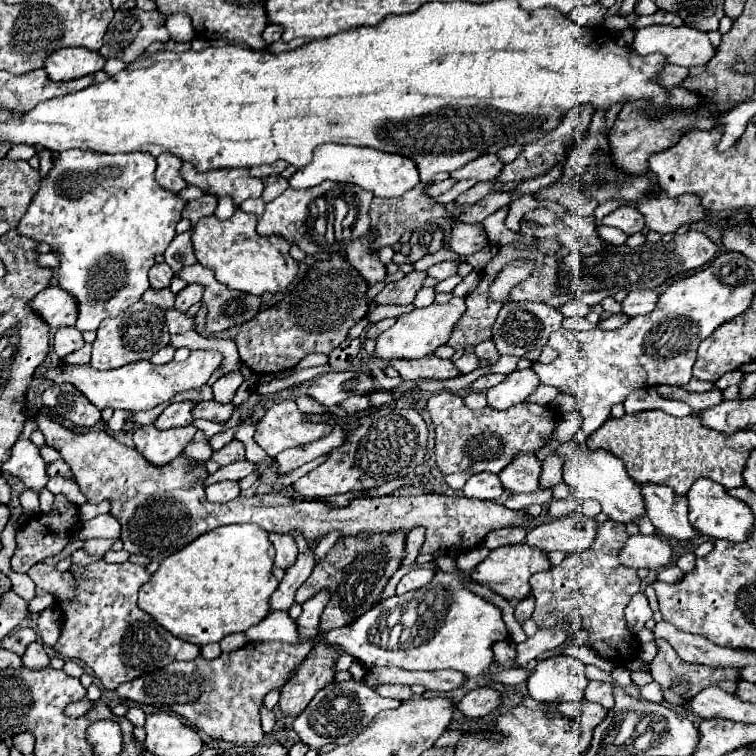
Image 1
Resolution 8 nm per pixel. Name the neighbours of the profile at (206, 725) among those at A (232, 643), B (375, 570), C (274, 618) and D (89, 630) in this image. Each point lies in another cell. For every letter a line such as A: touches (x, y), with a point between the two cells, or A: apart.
A: touches (236, 649)
B: touches (324, 606)
C: touches (281, 641)
D: touches (156, 669)

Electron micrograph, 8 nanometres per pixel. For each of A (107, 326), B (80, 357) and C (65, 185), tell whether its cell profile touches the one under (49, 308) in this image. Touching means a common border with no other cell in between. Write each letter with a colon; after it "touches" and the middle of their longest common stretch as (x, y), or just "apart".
A: apart
B: apart
C: touches (73, 298)

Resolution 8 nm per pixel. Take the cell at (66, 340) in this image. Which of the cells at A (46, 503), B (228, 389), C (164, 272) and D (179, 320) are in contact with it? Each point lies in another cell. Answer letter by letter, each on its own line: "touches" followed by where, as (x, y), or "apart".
A: apart
B: apart
C: apart
D: apart

